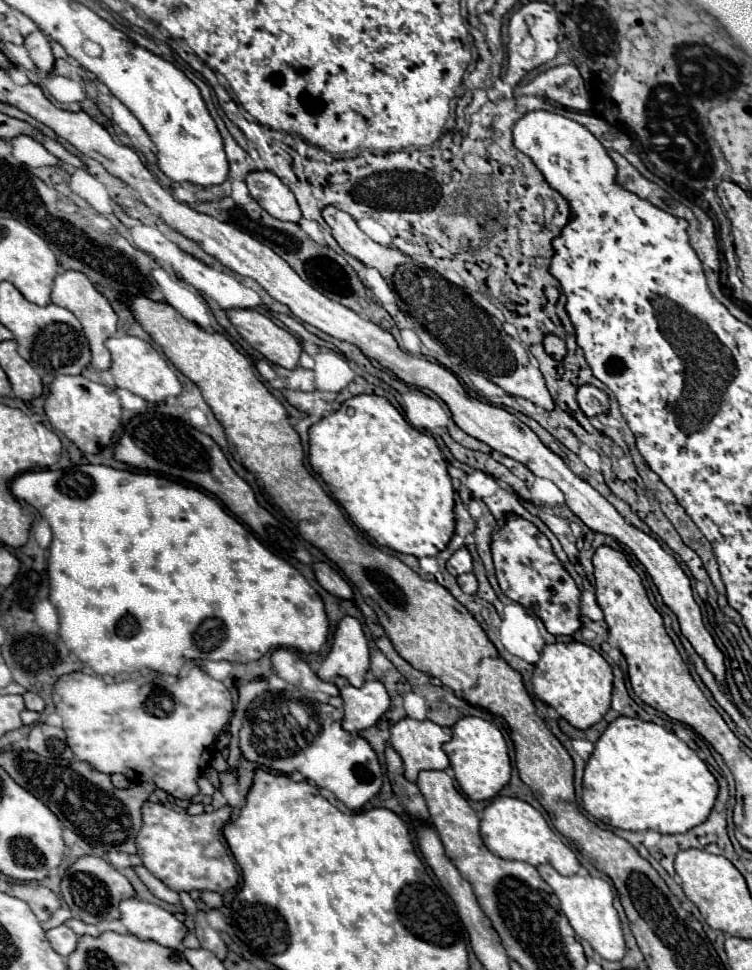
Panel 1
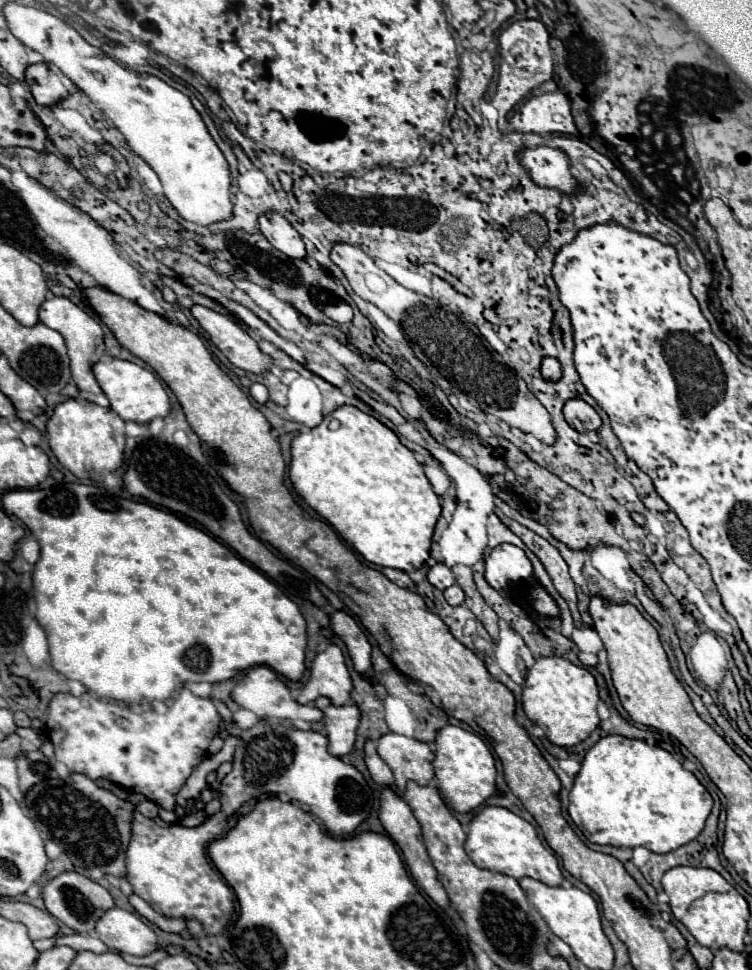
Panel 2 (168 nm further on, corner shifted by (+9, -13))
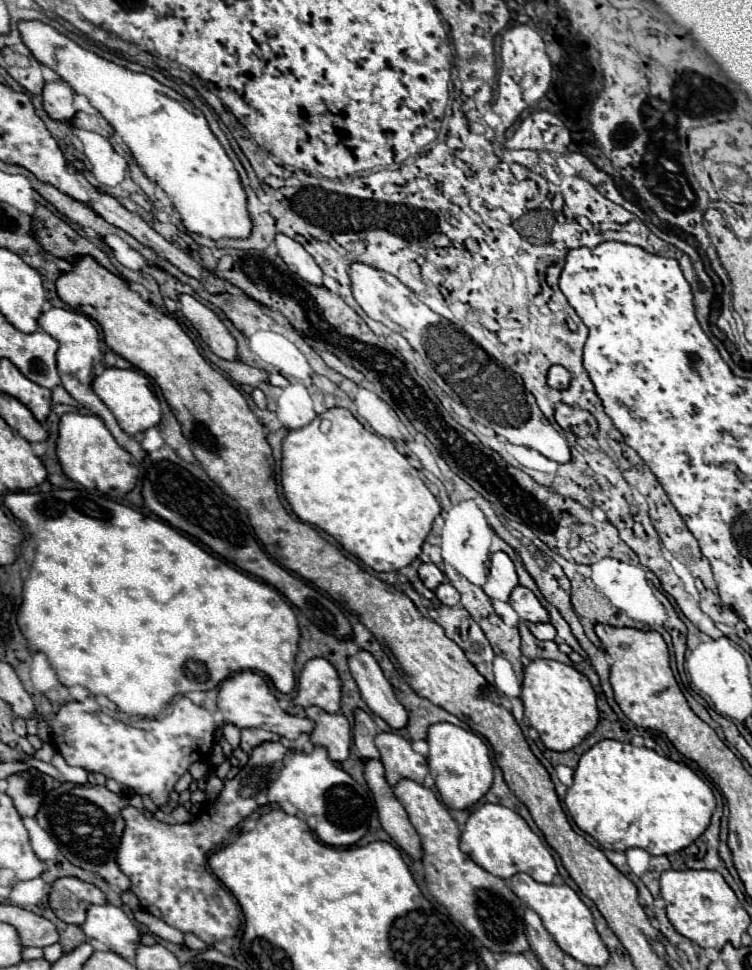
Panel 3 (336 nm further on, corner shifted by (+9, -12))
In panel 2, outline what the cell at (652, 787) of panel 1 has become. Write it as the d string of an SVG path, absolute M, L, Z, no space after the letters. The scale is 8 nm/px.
M604 736L588 750L574 780L574 788L570 790L568 806L570 818L590 842L624 848L644 846L658 854L672 852L694 840L702 832L710 810L712 796L708 790L670 752L660 746L650 746L644 740L630 740L624 736Z

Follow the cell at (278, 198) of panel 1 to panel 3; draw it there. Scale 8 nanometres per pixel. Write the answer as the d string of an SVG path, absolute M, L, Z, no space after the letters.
M278 235L276 245L280 249L280 257L290 267L292 273L296 273L298 277L302 277L304 281L308 281L314 287L322 287L324 273L312 259L312 255L300 243L296 243L294 239L290 239L286 235Z

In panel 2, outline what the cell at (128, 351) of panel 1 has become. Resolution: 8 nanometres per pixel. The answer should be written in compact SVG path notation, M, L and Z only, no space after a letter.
M102 356L94 364L94 376L98 376L98 384L102 384L102 390L106 392L106 398L110 400L112 410L122 418L122 420L132 420L132 422L150 422L154 418L164 418L170 412L170 400L156 378L156 374L144 366L138 366L128 360L118 360L110 356Z

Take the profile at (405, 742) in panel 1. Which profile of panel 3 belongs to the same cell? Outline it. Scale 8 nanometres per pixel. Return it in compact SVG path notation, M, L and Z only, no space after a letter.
M378 733L374 745L380 751L380 761L386 769L386 781L396 785L400 779L412 779L416 783L424 783L428 775L426 759L416 753L408 739L398 733Z

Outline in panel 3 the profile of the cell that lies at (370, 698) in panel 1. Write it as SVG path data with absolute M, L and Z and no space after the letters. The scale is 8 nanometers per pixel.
M308 707L306 717L316 723L310 741L312 745L322 745L332 761L346 761L350 751L350 725L342 713L326 715L318 707Z

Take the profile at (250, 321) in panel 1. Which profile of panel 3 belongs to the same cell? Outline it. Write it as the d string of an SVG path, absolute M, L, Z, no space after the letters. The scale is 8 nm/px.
M180 295L178 303L180 303L180 311L184 313L184 317L194 325L194 329L198 331L202 341L212 349L212 353L228 361L238 359L236 341L214 311L210 311L206 305L196 301L192 295Z

